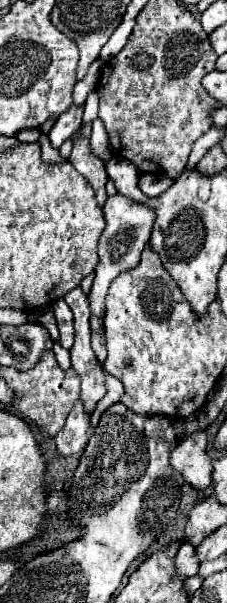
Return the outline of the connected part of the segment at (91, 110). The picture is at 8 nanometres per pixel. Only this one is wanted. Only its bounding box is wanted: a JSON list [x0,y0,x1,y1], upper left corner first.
[84,91,98,123]

